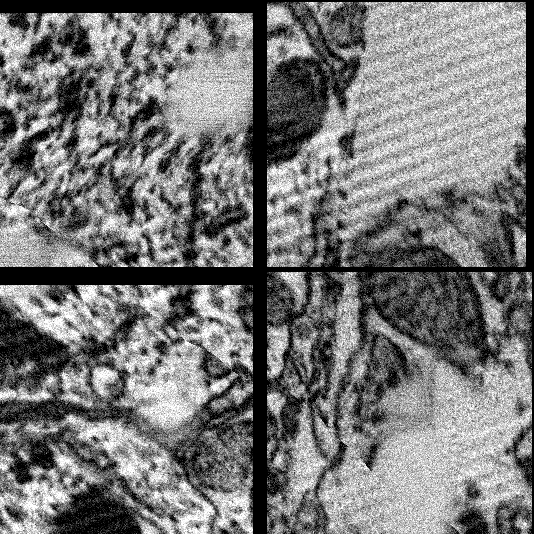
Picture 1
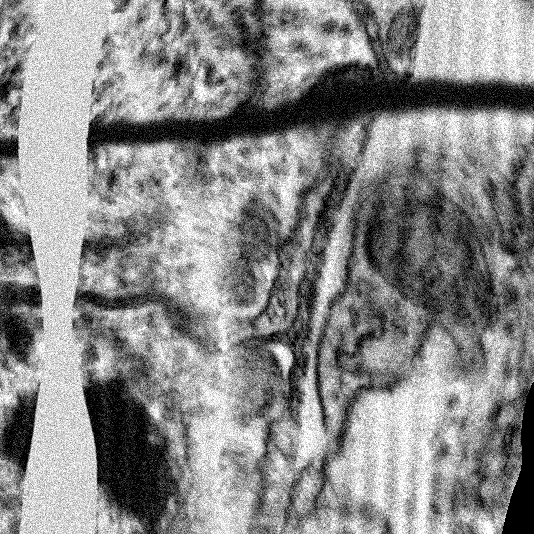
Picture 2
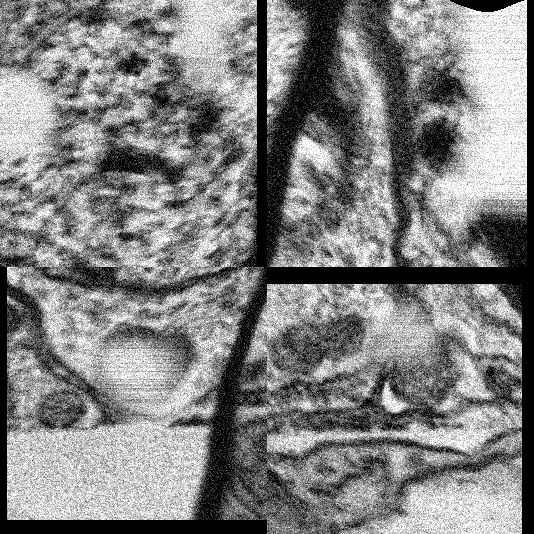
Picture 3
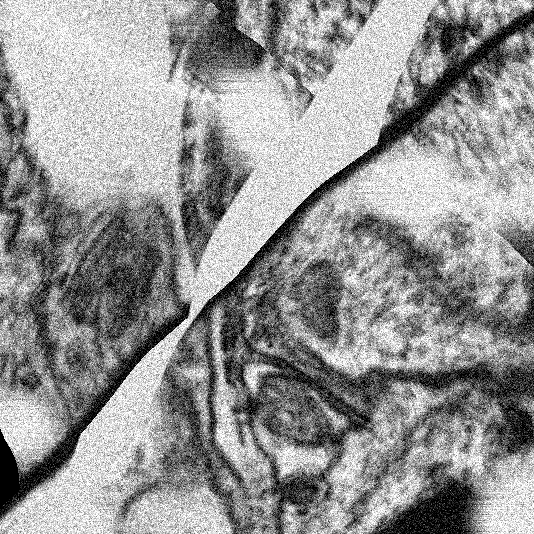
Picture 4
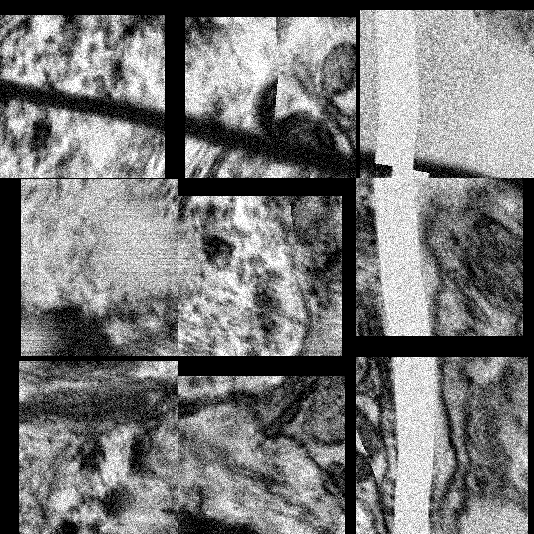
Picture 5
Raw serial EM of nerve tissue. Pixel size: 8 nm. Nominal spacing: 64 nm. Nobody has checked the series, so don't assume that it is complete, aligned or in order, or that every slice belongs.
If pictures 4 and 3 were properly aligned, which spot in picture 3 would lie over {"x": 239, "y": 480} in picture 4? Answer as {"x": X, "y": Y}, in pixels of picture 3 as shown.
{"x": 501, "y": 434}

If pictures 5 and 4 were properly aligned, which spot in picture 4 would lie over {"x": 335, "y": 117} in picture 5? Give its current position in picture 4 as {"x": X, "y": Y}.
{"x": 193, "y": 25}

